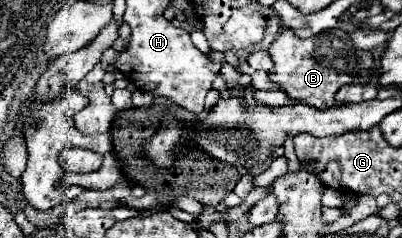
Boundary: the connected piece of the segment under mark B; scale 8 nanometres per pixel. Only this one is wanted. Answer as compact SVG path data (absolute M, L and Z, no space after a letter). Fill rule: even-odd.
M285 28L269 48L275 66L269 70L269 80L283 86L283 90L295 98L311 104L319 110L333 106L335 94L343 84L363 84L371 76L371 52L357 50L343 30L329 30L313 38L299 38L293 30Z

